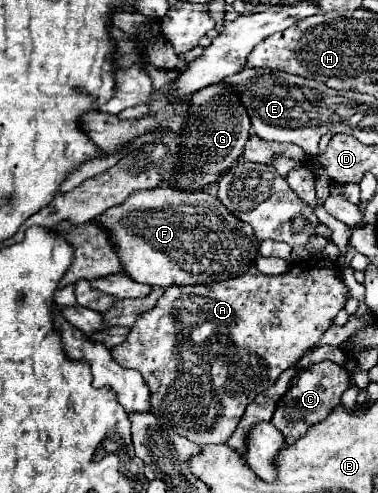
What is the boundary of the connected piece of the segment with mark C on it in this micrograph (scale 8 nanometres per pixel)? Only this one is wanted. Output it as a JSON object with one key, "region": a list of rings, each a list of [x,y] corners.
{"region":[[[329,360],[319,362],[319,364],[313,364],[313,366],[301,370],[295,376],[289,392],[279,400],[271,424],[275,424],[275,428],[281,430],[281,434],[285,436],[285,442],[287,444],[293,444],[301,436],[305,436],[305,432],[313,424],[325,420],[331,414],[331,410],[335,406],[339,406],[341,394],[347,388],[349,388],[349,374],[341,366],[337,366],[337,364],[329,362]]]}

